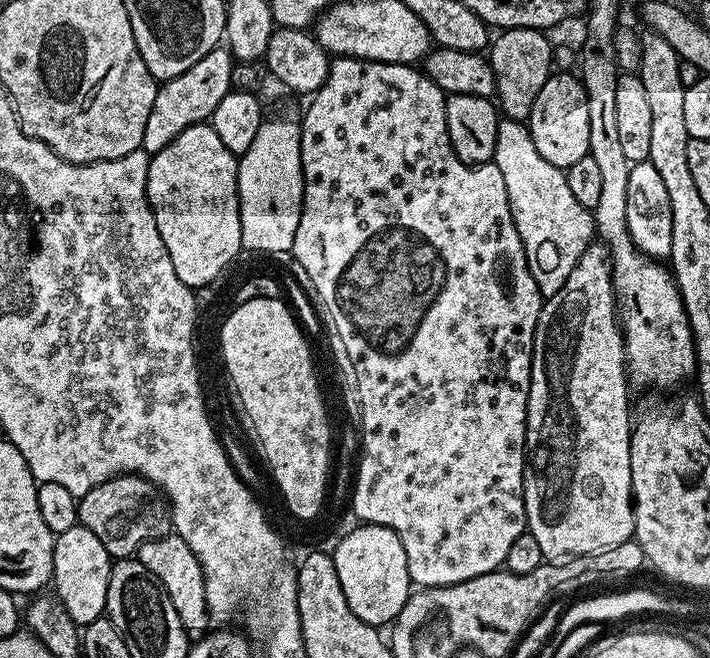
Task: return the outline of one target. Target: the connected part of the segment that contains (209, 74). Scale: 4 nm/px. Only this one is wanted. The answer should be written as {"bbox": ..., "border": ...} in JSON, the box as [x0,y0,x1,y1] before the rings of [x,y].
{"bbox":[142,46,234,154],"border":[[[221,46],[210,50],[206,58],[194,62],[186,74],[178,74],[178,78],[163,81],[157,87],[154,106],[150,106],[150,118],[146,118],[146,134],[142,134],[142,147],[151,154],[162,150],[162,146],[170,146],[182,130],[195,124],[211,121],[214,110],[226,94],[233,91],[231,70],[234,61],[227,47]]]}

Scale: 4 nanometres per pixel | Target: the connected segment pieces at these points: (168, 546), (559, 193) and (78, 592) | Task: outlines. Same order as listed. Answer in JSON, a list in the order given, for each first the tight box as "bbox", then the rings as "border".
[{"bbox":[135,534,210,642],"border":[[[169,534],[150,542],[142,542],[135,559],[140,560],[142,566],[146,566],[146,570],[150,570],[150,574],[158,578],[166,594],[170,594],[170,602],[174,602],[174,610],[178,610],[178,618],[188,634],[189,641],[195,642],[204,637],[210,628],[206,582],[202,574],[202,566],[198,558],[194,558],[194,550],[190,550],[190,546],[186,546],[186,542],[182,542],[180,536]]]},{"bbox":[492,119,596,297],"border":[[[501,119],[496,127],[496,141],[492,160],[502,170],[506,194],[514,218],[514,226],[526,250],[526,262],[541,297],[558,294],[570,278],[570,270],[593,243],[596,221],[586,206],[574,199],[564,177],[565,169],[554,166],[538,154],[534,138],[528,133],[527,123]]]},{"bbox":[51,522,114,626],"border":[[[78,522],[70,530],[56,536],[51,583],[56,584],[54,595],[66,610],[66,614],[70,614],[70,618],[75,624],[83,626],[101,619],[105,615],[108,607],[108,591],[110,590],[110,574],[113,563],[114,558],[108,553],[106,546],[102,546],[100,539],[95,534],[90,534],[90,530],[86,530]]]}]

